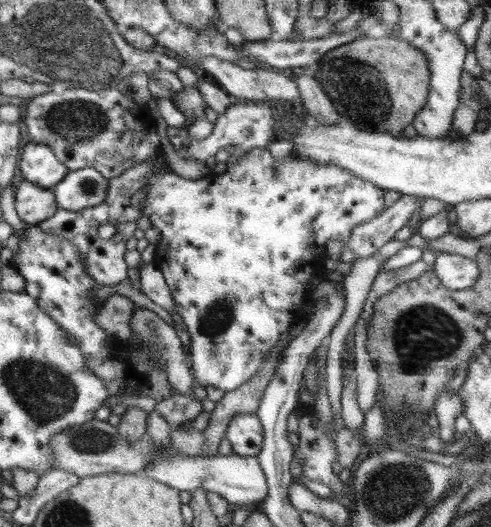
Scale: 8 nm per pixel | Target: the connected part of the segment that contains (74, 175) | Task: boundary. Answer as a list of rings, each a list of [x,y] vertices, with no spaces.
[[[94,167],[70,170],[69,173],[52,188],[58,208],[69,211],[81,211],[100,204],[108,195],[109,179],[104,178]]]

